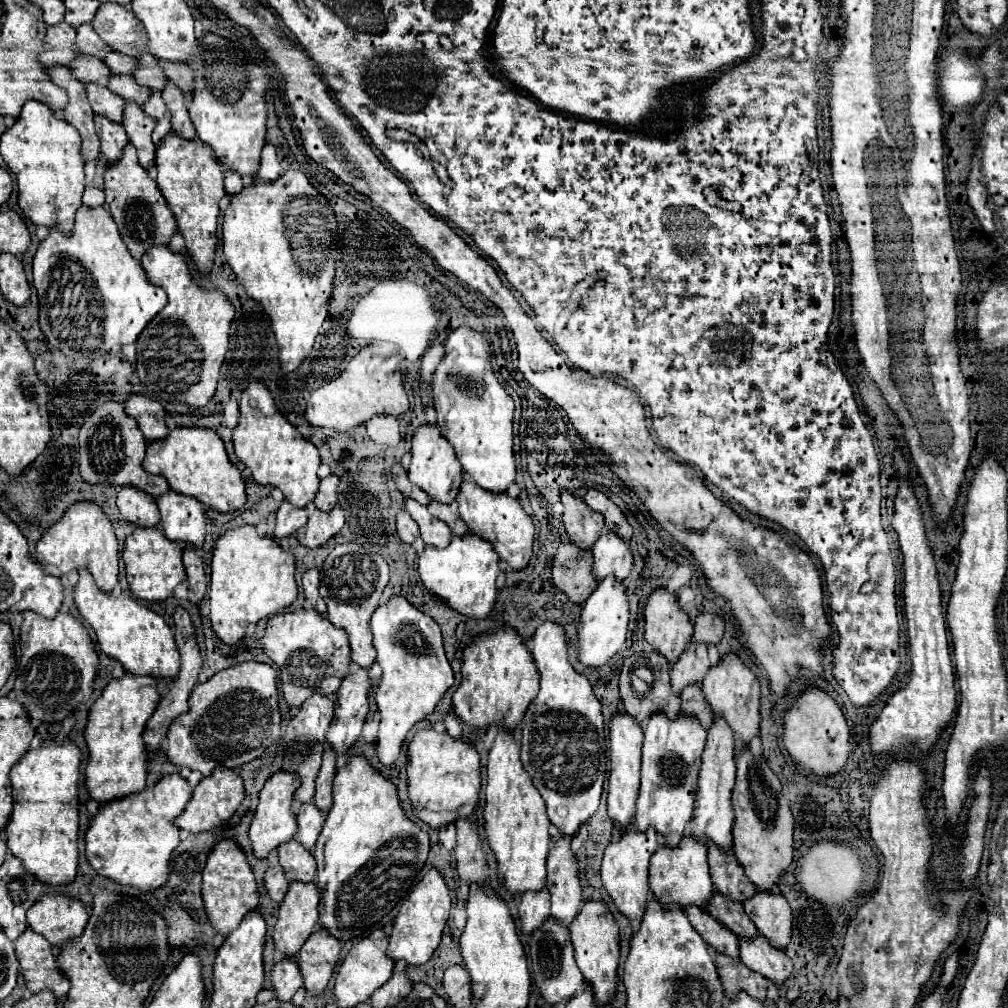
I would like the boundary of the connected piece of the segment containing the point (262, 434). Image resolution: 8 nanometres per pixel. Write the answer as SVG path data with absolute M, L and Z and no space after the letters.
M251 382L247 386L239 408L239 424L233 430L237 460L251 470L257 484L279 488L285 494L285 500L289 500L295 508L305 508L309 502L313 502L319 488L319 450L285 420L285 416L275 408L271 392L261 382Z

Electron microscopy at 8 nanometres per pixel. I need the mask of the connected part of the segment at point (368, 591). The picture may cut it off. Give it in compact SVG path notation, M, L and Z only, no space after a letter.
M353 542L335 546L329 552L327 560L323 562L319 592L329 608L327 618L331 624L347 632L349 644L351 644L351 660L365 670L369 670L371 664L375 662L375 648L371 644L369 620L379 606L379 598L387 582L389 582L389 566L383 560L383 556L369 552L363 546Z

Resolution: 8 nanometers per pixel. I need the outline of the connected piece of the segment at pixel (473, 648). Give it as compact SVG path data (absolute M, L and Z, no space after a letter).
M511 628L489 632L463 652L461 684L453 694L453 712L473 728L503 728L515 732L527 706L537 696L537 668L525 640Z

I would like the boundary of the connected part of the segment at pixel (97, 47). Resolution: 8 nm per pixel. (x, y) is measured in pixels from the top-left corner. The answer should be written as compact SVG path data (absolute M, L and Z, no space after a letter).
M83 24L77 28L77 40L75 40L77 52L79 54L87 54L87 56L95 56L99 60L105 60L105 52L109 52L111 48L107 48L107 44L97 36L97 32L93 30L91 24Z

